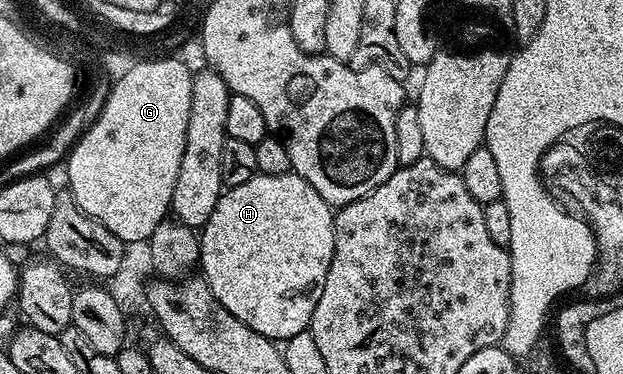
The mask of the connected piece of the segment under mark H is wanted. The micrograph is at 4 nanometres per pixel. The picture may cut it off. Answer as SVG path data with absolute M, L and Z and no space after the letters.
M293 172L286 175L257 173L254 179L238 183L238 187L224 189L198 236L198 265L201 270L204 268L202 276L218 303L222 303L234 319L242 319L246 327L277 343L311 326L314 307L318 307L326 271L330 271L330 259L334 255L334 209L304 177Z

